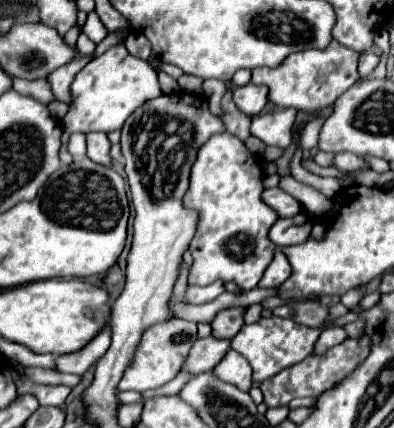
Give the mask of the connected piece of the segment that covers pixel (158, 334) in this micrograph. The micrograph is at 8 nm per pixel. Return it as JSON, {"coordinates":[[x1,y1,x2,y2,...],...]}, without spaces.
{"coordinates":[[175,318,175,320,165,320,161,324,147,328,137,350,135,350,135,356,133,356,129,368,125,370,121,382,117,384,117,390,119,392,123,392,123,390,145,392,145,390,159,388,159,386,167,384,181,370,185,356,195,340,197,340,197,326,193,322,187,322,187,320]]}

